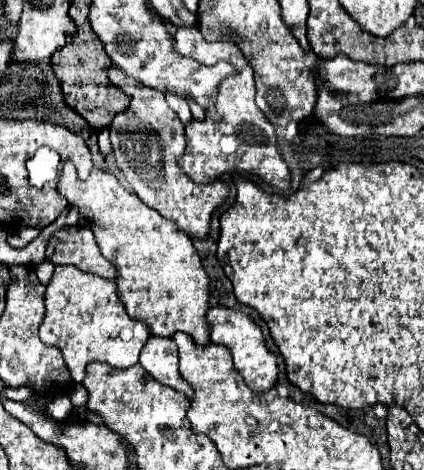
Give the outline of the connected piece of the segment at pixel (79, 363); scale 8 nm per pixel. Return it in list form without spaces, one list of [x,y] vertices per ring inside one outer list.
[[[58,264],[44,294],[46,314],[40,324],[40,340],[60,348],[74,382],[82,382],[90,362],[104,362],[114,368],[130,368],[138,362],[140,350],[150,338],[148,326],[132,320],[118,298],[116,282],[86,274],[70,264]]]

